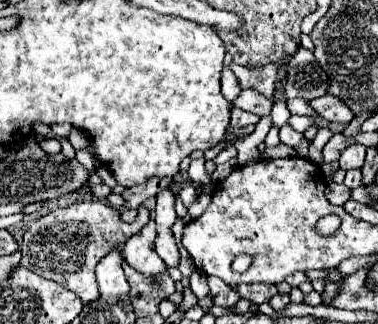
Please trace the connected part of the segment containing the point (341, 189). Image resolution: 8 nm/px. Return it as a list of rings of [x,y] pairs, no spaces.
[[[329,182],[326,185],[325,196],[331,204],[342,206],[349,198],[351,190],[344,184]]]

